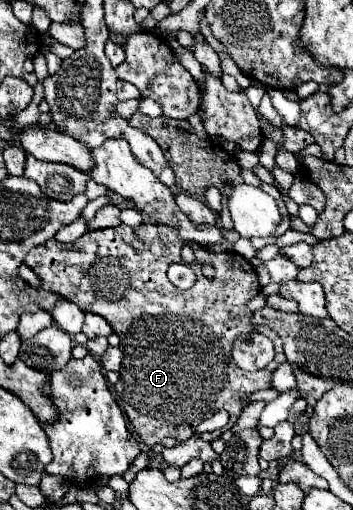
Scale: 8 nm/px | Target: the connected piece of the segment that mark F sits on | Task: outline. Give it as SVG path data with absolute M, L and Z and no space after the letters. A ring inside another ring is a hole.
M119 224L115 228L87 232L83 246L75 250L51 238L29 250L23 260L39 276L45 290L61 294L83 312L103 316L121 338L123 362L115 392L125 416L147 448L155 444L173 448L185 442L185 438L197 434L195 428L201 420L225 408L231 416L229 426L201 436L201 440L219 438L237 422L243 398L255 390L271 388L273 370L285 362L281 338L271 328L257 328L249 322L247 300L261 290L257 272L249 260L237 252L213 254L197 246L193 262L197 274L205 262L213 264L217 274L213 280L199 276L189 290L179 290L169 282L167 268L173 262L181 262L181 246L183 242L173 228L155 224L131 228ZM255 328L273 340L277 354L267 368L243 372L231 358L231 346L237 336Z

